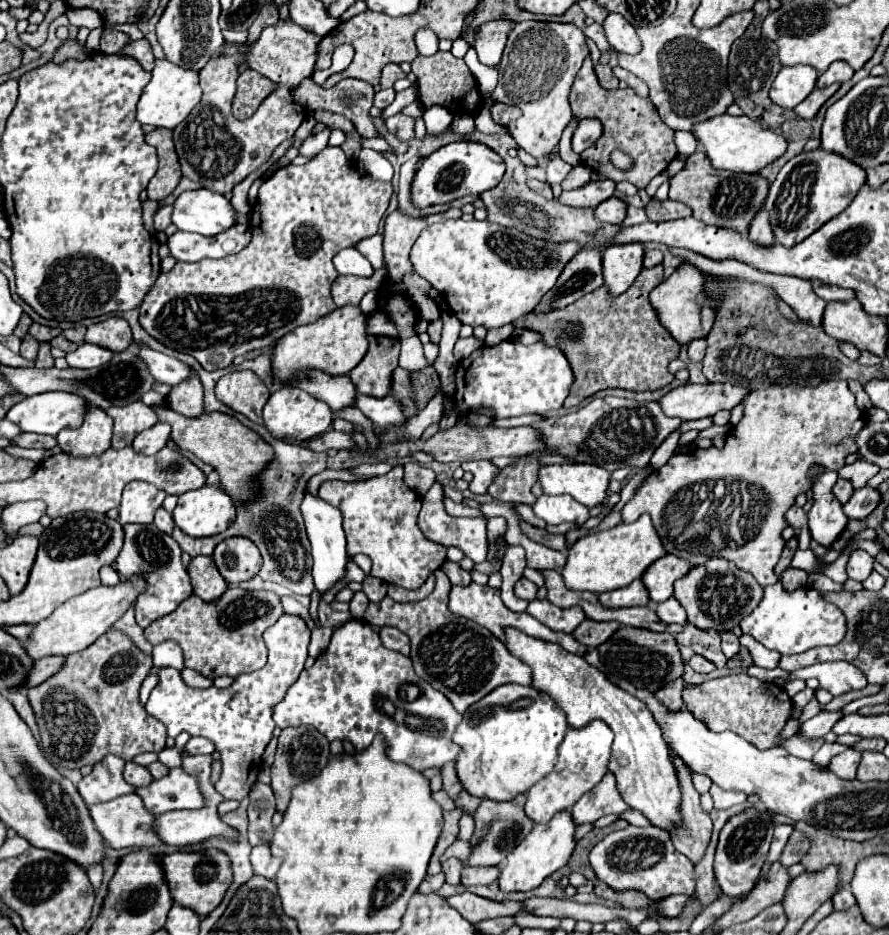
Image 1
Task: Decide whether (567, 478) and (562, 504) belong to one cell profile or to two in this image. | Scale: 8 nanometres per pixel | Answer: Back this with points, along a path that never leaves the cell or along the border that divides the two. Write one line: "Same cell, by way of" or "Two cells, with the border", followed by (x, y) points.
Two cells, with the border (544, 494), (550, 496), (569, 494), (571, 497), (577, 499), (579, 503), (586, 505), (586, 508), (590, 508)

